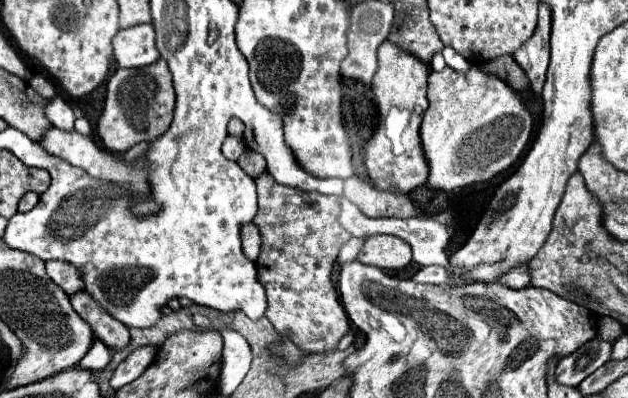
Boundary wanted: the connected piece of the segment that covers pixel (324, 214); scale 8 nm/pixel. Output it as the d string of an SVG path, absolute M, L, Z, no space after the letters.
M265 171L261 177L255 179L257 195L259 195L259 213L255 215L253 223L261 229L263 247L257 259L259 281L265 285L269 295L269 309L265 317L273 323L279 335L289 335L295 345L299 345L307 353L327 353L337 347L339 339L349 333L351 323L345 313L345 307L335 291L331 281L331 269L337 259L337 253L345 241L349 241L349 233L341 229L337 221L337 197L319 195L319 193L301 193L279 185L269 177Z

